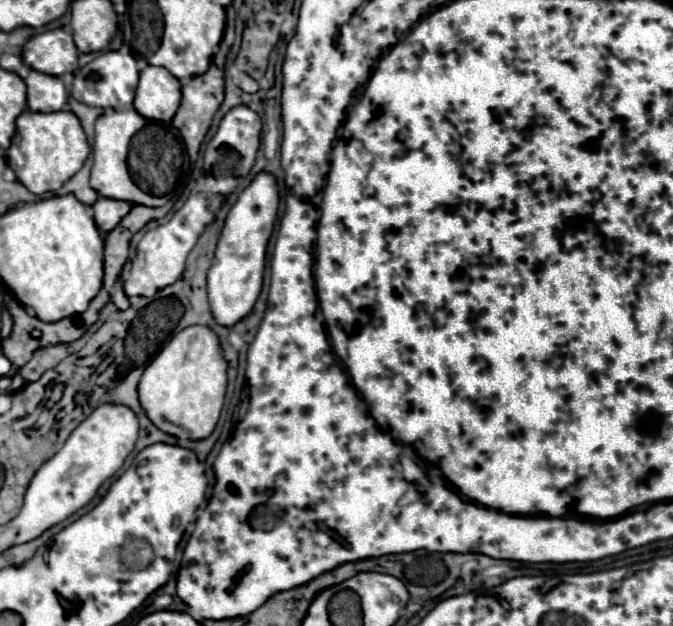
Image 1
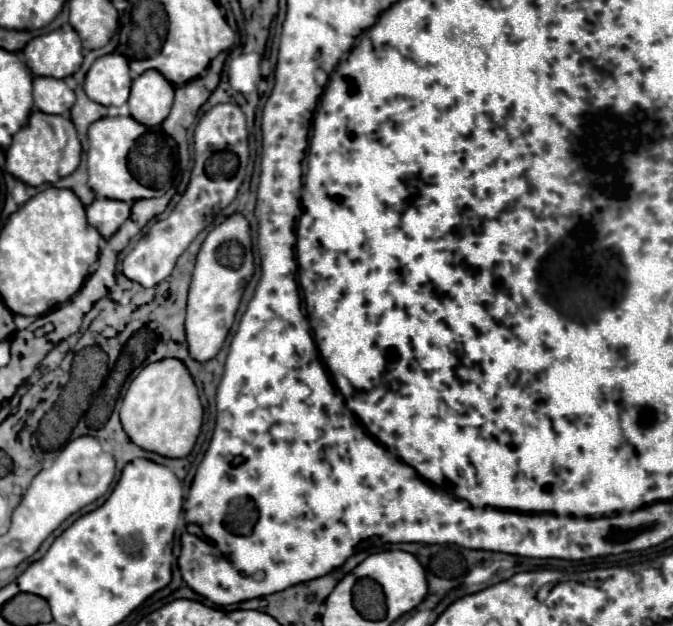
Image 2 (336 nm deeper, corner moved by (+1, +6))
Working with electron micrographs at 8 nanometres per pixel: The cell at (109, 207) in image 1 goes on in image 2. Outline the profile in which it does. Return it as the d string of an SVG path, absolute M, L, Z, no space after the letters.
M96 198L90 206L86 206L88 224L94 226L104 238L110 238L130 216L128 202L116 202L108 198Z

